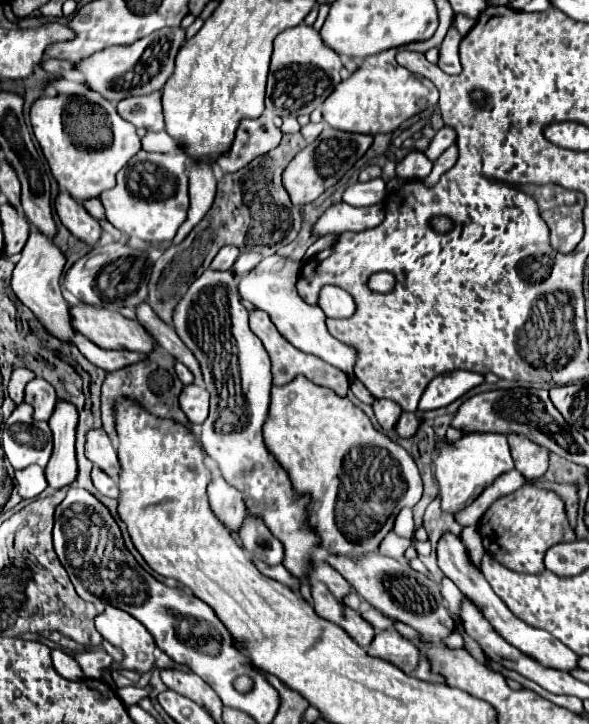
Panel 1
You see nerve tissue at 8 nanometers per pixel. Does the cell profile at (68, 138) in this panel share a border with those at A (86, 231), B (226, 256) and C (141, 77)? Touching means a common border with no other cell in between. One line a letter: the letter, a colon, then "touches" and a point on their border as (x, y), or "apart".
A: touches (70, 194)
B: apart
C: touches (104, 97)

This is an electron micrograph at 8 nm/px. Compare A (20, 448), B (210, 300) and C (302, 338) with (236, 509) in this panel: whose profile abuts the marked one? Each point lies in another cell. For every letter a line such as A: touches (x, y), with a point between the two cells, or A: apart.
A: apart
B: touches (236, 491)
C: apart

